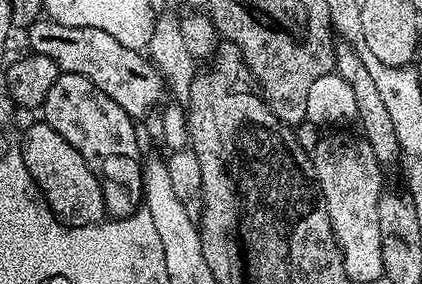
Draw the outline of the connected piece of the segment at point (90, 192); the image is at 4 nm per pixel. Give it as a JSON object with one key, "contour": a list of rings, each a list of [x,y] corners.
{"contour":[[[46,122],[38,123],[25,128],[21,136],[25,166],[33,182],[37,182],[51,211],[62,224],[80,228],[100,223],[107,216],[107,207],[93,170],[89,170],[85,158],[81,158],[81,154],[73,150],[73,146],[69,146],[69,142],[65,142],[65,138],[61,138],[61,134],[53,130],[53,126]]]}

